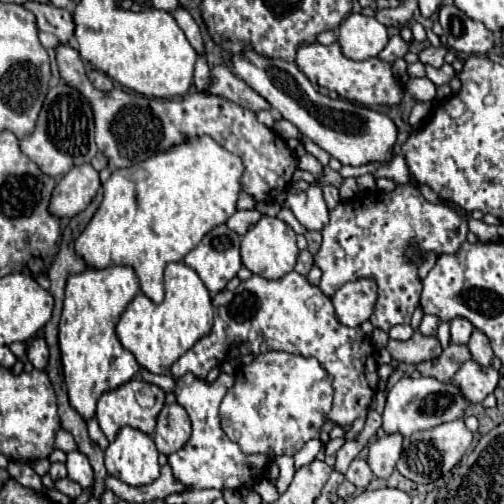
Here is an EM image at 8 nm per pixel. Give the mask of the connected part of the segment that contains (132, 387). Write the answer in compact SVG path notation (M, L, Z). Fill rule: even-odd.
M130 380L100 396L98 408L96 408L96 420L110 442L124 426L132 426L146 434L152 434L162 406L164 406L164 392L158 386L146 384L142 380ZM144 386L150 386L150 390L156 396L156 404L152 408L142 408L136 400L136 394Z

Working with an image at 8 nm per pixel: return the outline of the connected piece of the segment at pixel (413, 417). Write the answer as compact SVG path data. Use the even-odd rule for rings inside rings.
M400 378L388 392L386 408L382 412L382 428L388 434L400 432L402 436L410 436L418 430L428 430L442 422L464 418L468 406L470 400L452 382L440 382L436 378Z

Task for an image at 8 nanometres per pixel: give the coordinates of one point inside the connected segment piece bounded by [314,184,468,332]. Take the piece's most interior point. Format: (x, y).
(387, 237)

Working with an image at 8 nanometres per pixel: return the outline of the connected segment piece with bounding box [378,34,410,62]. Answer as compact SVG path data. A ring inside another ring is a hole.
M400 34L398 36L392 36L390 42L386 44L386 48L378 54L382 60L388 60L388 62L394 62L396 58L402 58L410 48L410 42L406 42Z

